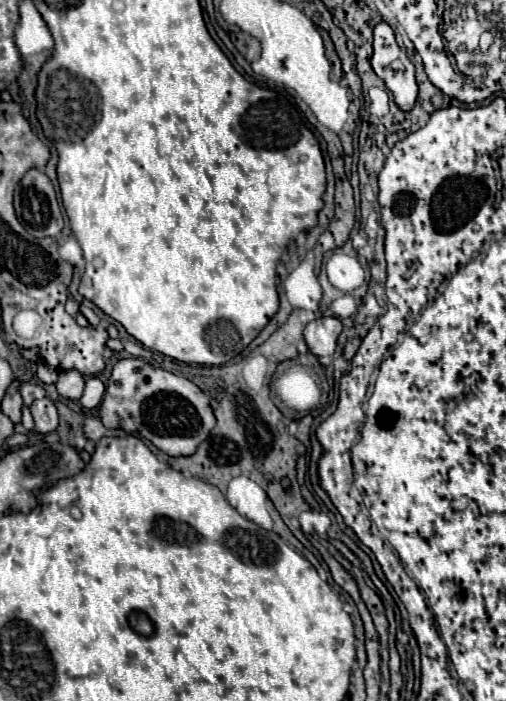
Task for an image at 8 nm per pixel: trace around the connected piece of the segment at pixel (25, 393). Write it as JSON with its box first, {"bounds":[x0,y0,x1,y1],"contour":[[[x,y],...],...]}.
{"bounds":[20,382,44,406],"contour":[[[24,382],[24,384],[20,384],[20,394],[22,394],[22,398],[24,398],[24,404],[30,406],[36,398],[44,398],[44,388],[38,386],[38,384]]]}

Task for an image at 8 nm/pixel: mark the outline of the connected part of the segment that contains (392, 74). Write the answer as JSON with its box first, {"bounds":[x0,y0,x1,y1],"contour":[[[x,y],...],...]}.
{"bounds":[372,22,418,112],"contour":[[[386,22],[376,24],[372,50],[372,68],[376,76],[382,78],[386,88],[394,94],[396,106],[410,112],[418,98],[415,67],[406,56],[406,50],[396,44],[394,30]]]}

